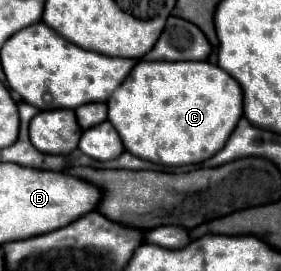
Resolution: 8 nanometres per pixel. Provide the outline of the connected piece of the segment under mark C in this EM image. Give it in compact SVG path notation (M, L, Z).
M139 60L125 82L111 94L109 122L133 156L163 164L199 164L215 156L243 116L239 84L209 62L145 62Z

